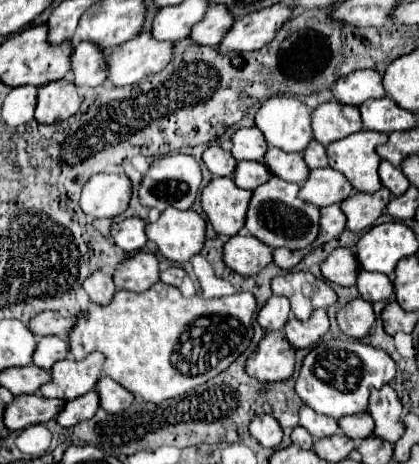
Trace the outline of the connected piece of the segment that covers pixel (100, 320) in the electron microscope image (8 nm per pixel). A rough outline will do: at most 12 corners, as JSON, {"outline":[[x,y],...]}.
{"outline":[[154,283],[90,303],[70,355],[150,403],[222,373],[256,299]]}

